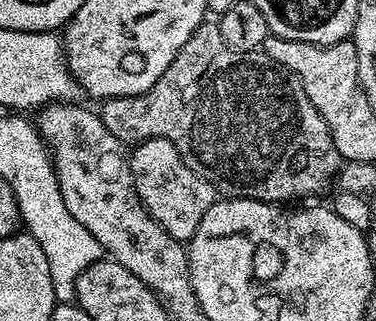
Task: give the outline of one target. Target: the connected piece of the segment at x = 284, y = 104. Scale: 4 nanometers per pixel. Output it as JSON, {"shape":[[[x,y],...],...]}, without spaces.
{"shape":[[[202,22],[194,30],[191,38],[187,38],[187,42],[179,50],[179,54],[175,54],[171,66],[167,66],[167,70],[163,70],[163,74],[155,82],[155,86],[151,86],[148,92],[104,101],[99,108],[103,126],[107,126],[107,130],[111,130],[111,134],[115,134],[115,138],[119,138],[126,146],[133,146],[151,138],[163,138],[167,142],[171,142],[175,146],[175,150],[179,150],[183,162],[187,162],[187,166],[191,166],[191,170],[195,170],[195,174],[199,174],[207,182],[211,182],[222,197],[231,200],[297,202],[289,200],[297,200],[300,196],[313,196],[316,192],[323,191],[329,183],[333,184],[342,168],[343,161],[331,138],[327,122],[323,122],[319,110],[315,110],[315,106],[311,106],[311,98],[307,98],[307,90],[303,90],[303,82],[299,82],[299,78],[294,72],[287,70],[269,56],[257,52],[237,52],[231,46],[227,46],[221,33],[220,23],[209,23]]]}

